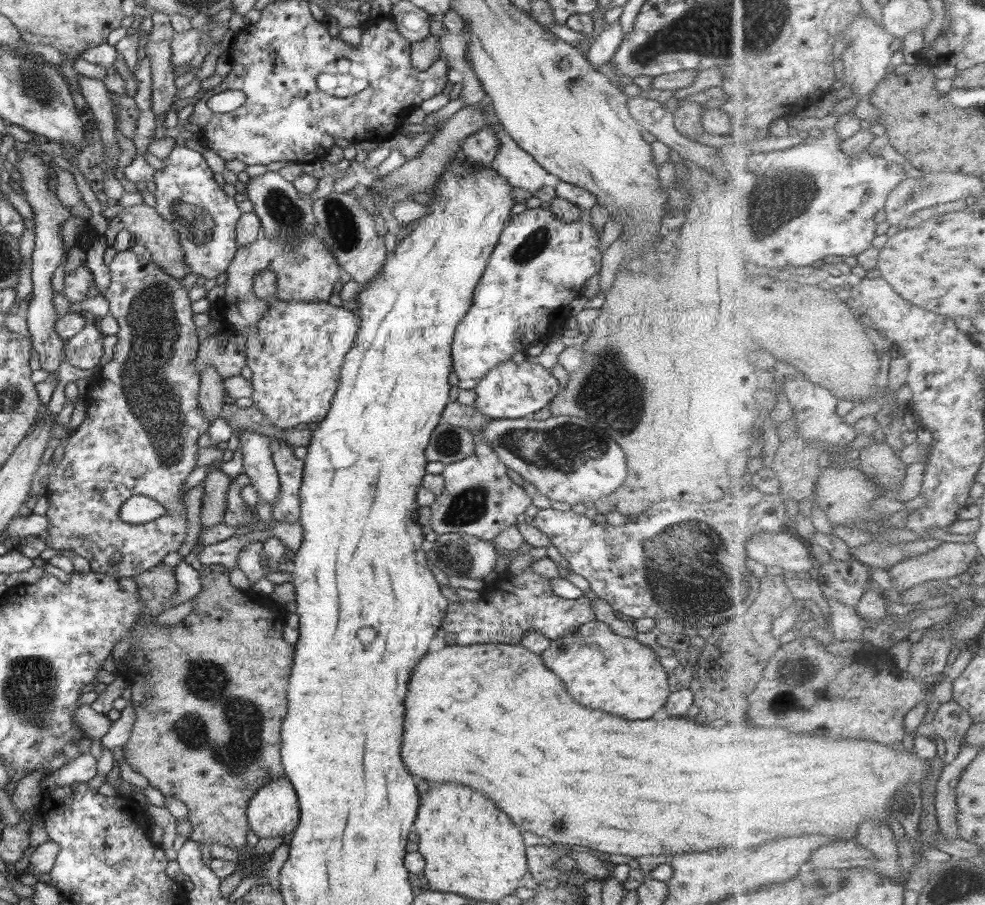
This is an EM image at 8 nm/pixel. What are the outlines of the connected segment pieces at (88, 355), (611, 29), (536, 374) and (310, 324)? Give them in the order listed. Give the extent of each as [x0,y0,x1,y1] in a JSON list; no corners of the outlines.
[[63,319,102,370],[586,22,625,70],[474,358,562,419],[243,300,360,429]]

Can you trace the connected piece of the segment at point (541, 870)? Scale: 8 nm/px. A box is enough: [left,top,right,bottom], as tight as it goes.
[525,841,575,884]

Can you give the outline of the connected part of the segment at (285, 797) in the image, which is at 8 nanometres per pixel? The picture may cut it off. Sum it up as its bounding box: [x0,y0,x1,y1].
[247,774,299,840]

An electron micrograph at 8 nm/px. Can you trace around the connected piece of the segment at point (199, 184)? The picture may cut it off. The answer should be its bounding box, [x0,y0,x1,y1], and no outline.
[150,146,243,281]

